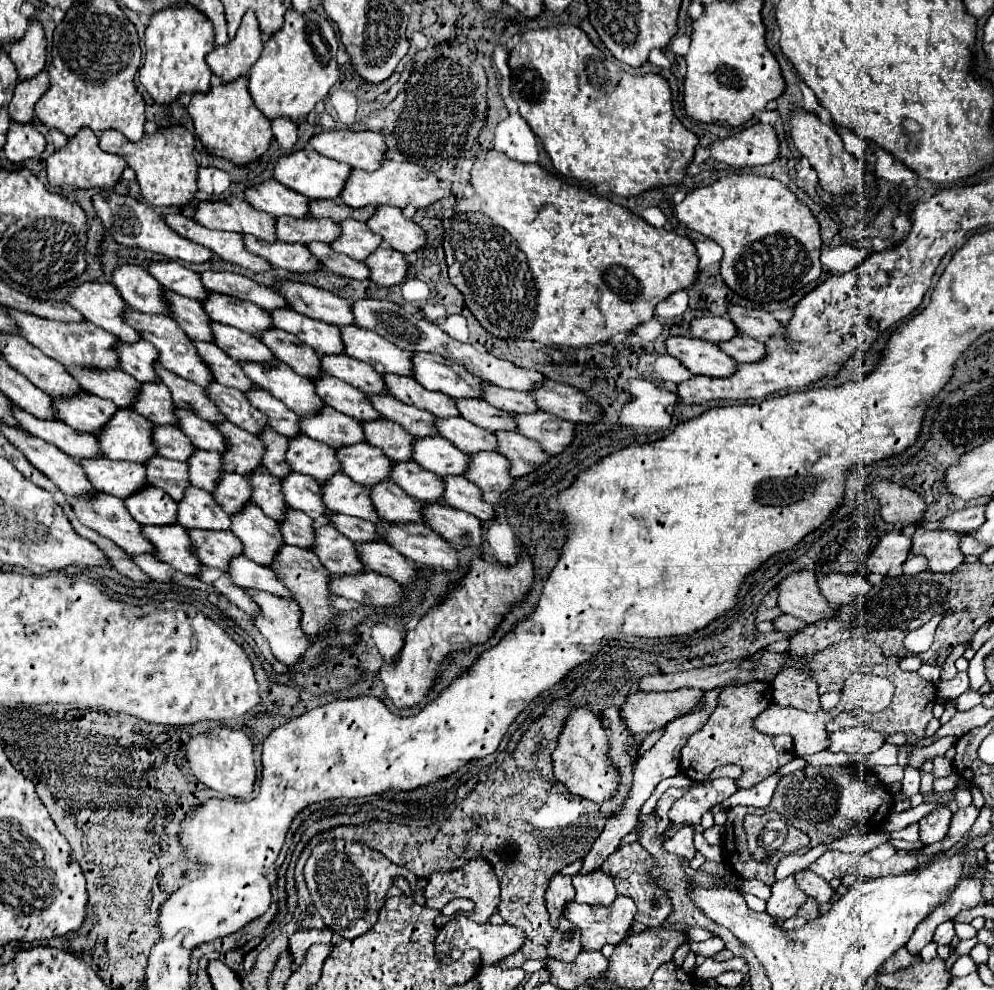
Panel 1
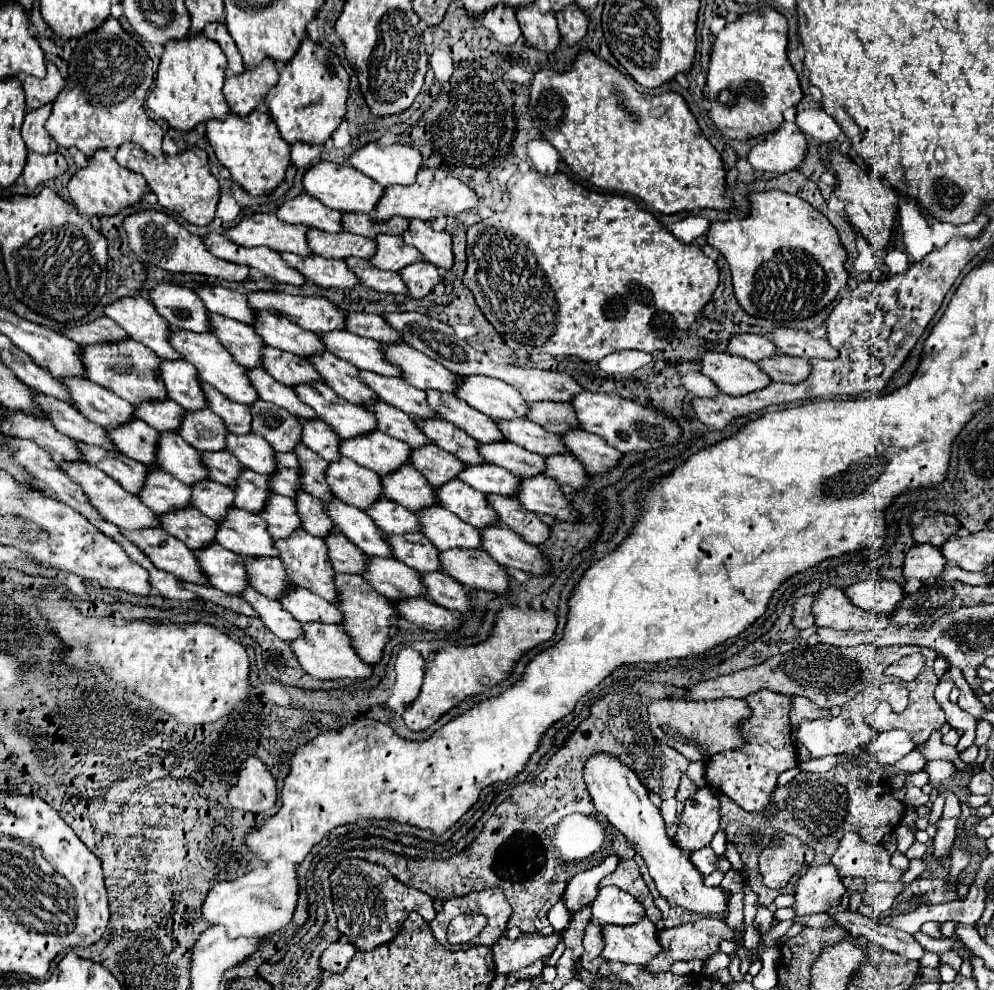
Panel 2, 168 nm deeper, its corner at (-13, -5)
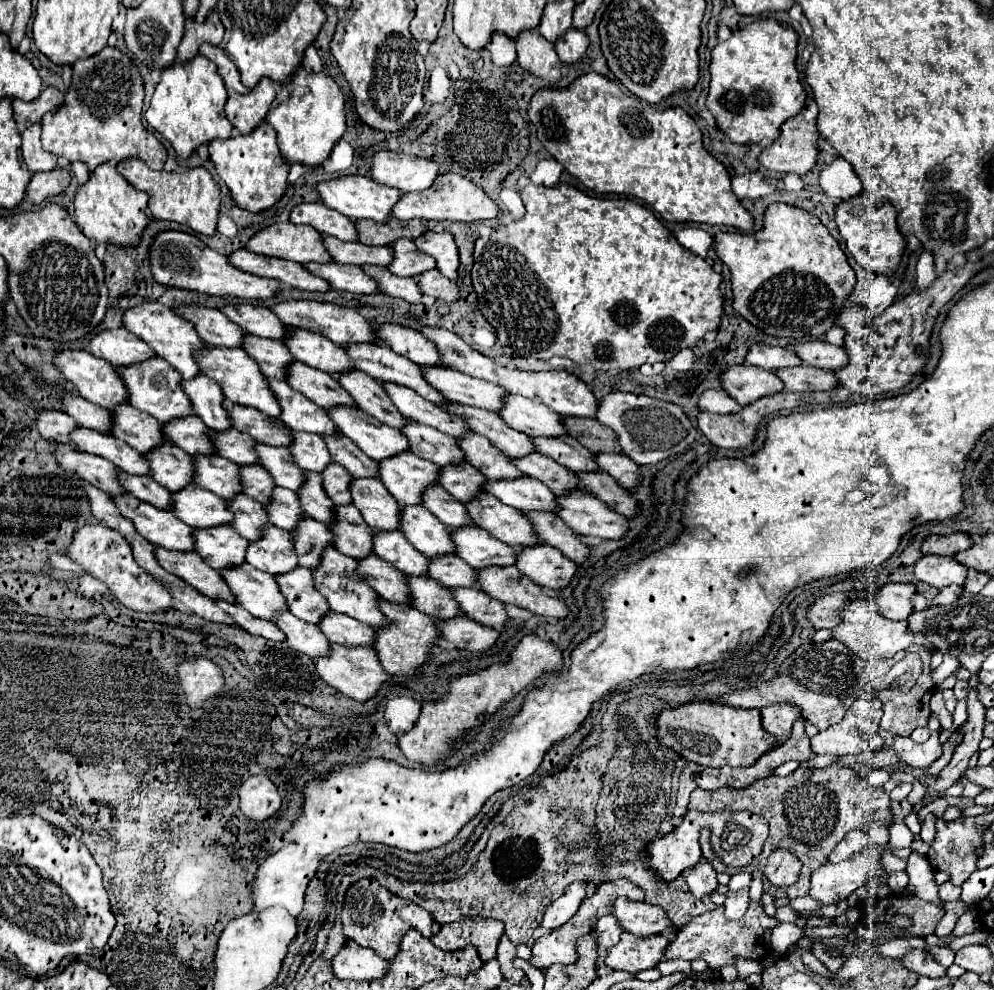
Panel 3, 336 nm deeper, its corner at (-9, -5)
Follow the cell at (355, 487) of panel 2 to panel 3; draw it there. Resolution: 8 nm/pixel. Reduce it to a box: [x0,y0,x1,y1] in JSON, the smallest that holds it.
[350,478,402,530]

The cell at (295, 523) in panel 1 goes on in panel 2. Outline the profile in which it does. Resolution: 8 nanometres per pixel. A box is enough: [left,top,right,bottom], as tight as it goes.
[324,532,364,574]

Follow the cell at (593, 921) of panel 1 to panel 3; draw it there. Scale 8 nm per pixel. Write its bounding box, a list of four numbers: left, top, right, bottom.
[606,932,668,972]

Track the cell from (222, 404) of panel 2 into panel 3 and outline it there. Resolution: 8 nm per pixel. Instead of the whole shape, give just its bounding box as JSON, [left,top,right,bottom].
[224,400,294,448]

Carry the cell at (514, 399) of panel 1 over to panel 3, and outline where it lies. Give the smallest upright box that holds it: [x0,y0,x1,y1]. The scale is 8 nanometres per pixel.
[564,418,622,454]

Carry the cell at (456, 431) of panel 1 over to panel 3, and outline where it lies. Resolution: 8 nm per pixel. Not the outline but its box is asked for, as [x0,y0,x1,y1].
[514,452,580,496]

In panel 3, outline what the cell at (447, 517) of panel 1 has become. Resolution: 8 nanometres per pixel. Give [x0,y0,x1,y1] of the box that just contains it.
[516,544,578,590]

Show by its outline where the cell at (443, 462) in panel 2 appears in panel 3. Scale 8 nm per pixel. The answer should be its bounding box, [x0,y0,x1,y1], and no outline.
[440,462,484,502]

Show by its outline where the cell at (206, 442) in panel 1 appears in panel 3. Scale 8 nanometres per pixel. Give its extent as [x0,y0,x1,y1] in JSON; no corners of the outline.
[256,444,304,490]

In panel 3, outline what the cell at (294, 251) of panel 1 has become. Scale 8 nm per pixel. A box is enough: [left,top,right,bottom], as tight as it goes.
[306,262,378,294]

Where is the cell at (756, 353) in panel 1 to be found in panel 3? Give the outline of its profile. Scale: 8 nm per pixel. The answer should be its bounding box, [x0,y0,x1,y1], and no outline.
[776,364,838,392]

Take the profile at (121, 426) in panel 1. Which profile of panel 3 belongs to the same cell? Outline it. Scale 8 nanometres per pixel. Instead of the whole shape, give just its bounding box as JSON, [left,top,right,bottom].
[194,456,242,500]

